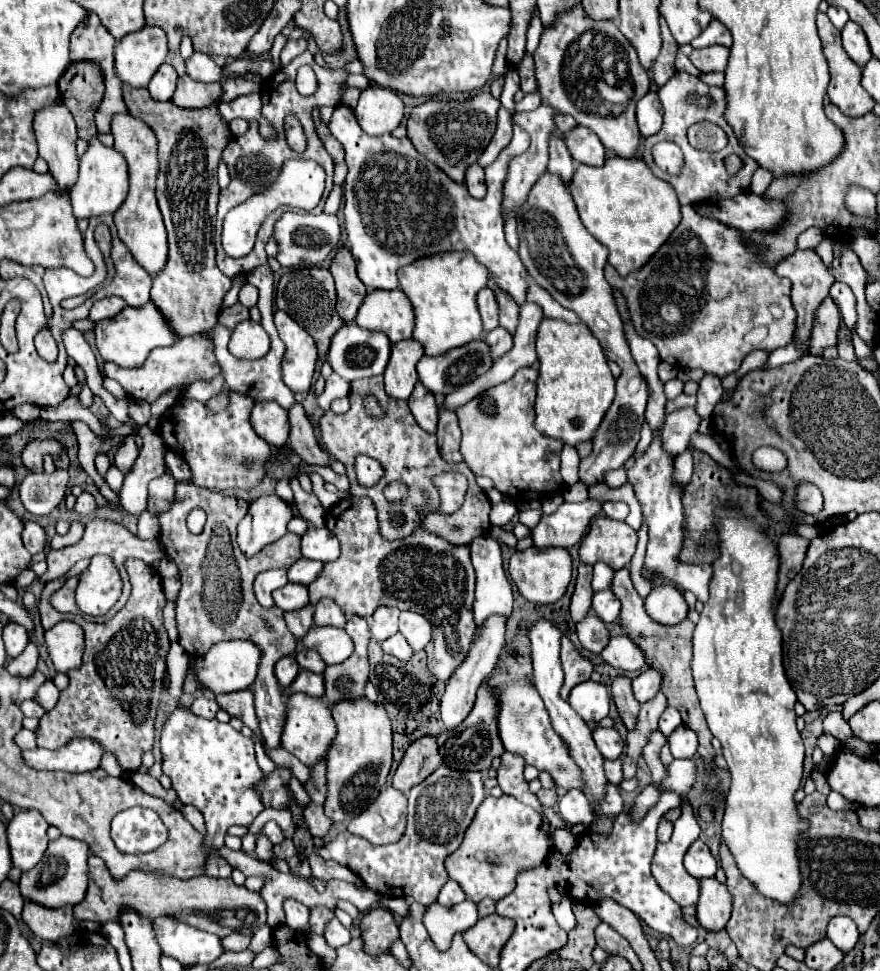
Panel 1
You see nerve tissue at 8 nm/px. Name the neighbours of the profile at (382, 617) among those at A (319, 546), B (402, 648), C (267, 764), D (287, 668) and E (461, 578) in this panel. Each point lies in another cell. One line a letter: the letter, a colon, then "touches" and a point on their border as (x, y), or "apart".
A: apart
B: touches (388, 637)
C: apart
D: apart
E: touches (384, 605)

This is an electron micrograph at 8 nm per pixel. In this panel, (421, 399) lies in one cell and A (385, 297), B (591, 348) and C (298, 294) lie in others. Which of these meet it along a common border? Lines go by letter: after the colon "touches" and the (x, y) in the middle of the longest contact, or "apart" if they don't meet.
A: apart
B: apart
C: apart

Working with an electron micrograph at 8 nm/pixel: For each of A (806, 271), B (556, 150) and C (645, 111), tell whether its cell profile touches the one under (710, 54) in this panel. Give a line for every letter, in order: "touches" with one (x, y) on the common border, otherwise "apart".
A: apart
B: apart
C: apart

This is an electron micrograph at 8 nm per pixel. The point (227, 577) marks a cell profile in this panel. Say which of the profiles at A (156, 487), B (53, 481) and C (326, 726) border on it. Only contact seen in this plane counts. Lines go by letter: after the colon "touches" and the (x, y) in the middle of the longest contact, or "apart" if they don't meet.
A: touches (172, 502)
B: apart
C: touches (283, 724)

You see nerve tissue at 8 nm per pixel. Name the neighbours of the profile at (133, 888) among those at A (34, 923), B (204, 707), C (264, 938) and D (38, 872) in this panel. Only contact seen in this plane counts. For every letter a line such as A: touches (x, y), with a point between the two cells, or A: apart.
A: touches (74, 916)
B: apart
C: touches (258, 928)
D: touches (87, 882)

